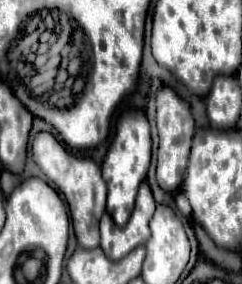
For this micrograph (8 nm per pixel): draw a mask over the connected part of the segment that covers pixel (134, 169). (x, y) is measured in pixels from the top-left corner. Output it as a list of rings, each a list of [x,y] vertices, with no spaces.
[[[142,111],[126,113],[116,127],[114,141],[102,163],[102,177],[108,187],[106,213],[112,217],[112,221],[118,227],[124,227],[130,219],[138,187],[146,179],[148,167],[150,167],[150,155],[152,155],[152,139],[150,139],[150,125],[148,125],[146,115]]]

